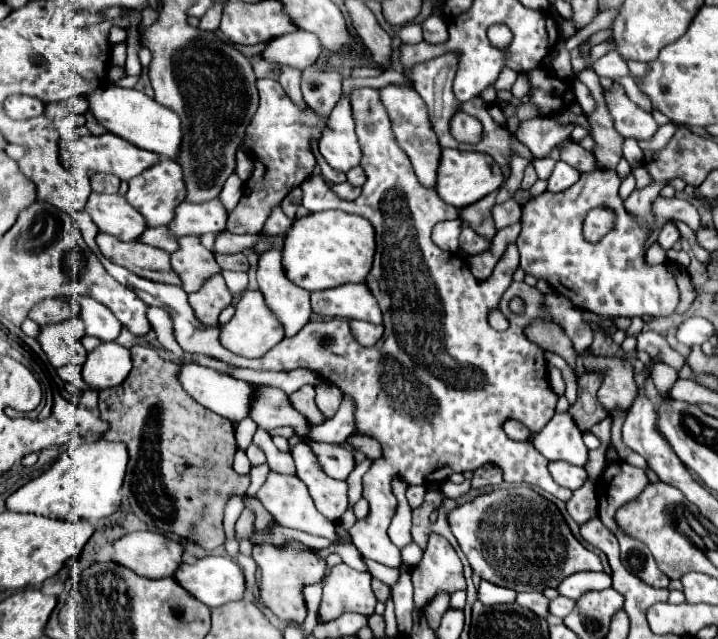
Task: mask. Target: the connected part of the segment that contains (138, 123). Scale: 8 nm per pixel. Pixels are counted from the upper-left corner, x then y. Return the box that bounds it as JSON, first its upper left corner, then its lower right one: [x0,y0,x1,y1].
[87,85,181,161]

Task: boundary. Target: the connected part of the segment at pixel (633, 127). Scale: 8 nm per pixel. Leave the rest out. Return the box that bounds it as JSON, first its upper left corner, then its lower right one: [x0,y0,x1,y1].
[605,85,659,141]

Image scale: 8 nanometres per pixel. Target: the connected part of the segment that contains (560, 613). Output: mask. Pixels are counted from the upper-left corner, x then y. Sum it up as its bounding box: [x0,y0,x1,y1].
[549,595,573,617]

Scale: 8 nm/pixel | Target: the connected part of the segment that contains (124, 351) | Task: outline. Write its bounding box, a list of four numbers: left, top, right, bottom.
[83,343,131,391]

